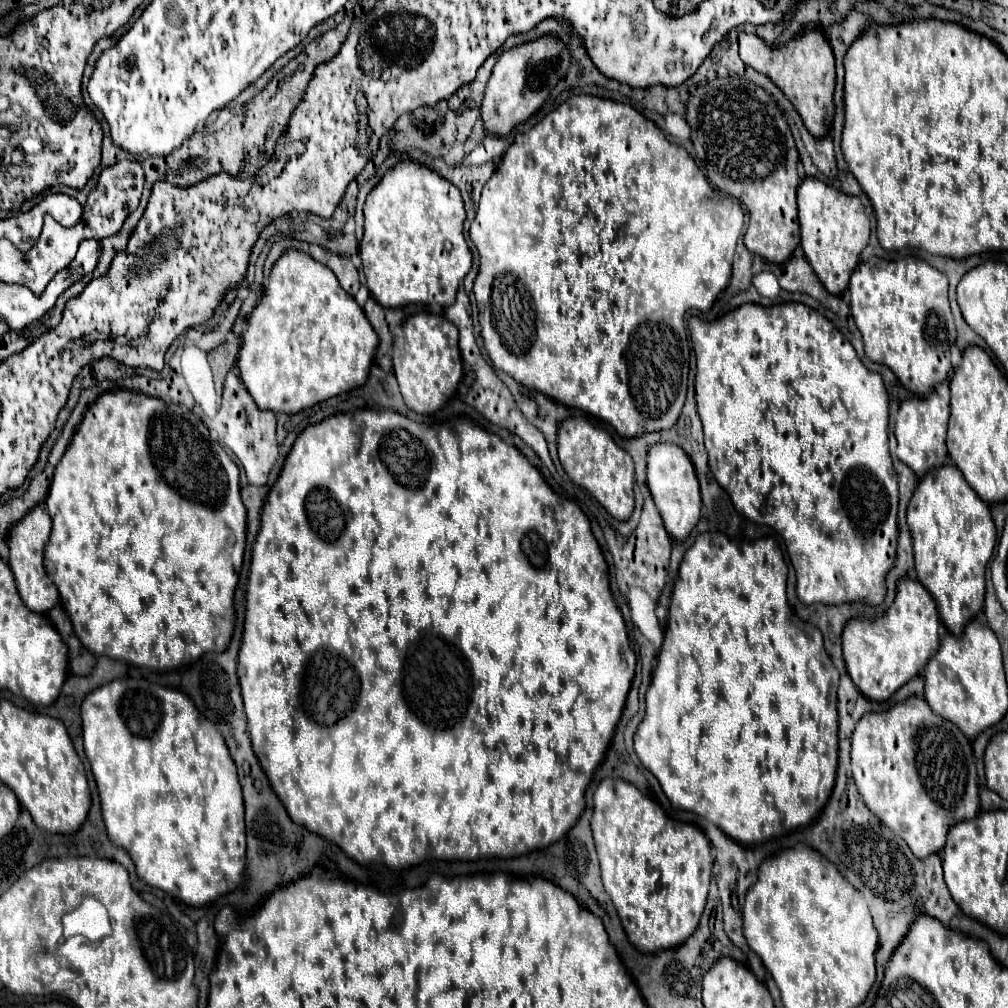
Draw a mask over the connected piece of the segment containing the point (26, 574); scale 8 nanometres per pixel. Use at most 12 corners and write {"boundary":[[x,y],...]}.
{"boundary":[[41,504],[9,528],[9,566],[29,610],[59,598],[43,568],[51,532]]}

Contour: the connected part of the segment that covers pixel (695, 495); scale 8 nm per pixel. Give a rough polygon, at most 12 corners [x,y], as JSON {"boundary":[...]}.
{"boundary":[[677,444],[647,452],[647,486],[675,540],[701,516],[689,456]]}

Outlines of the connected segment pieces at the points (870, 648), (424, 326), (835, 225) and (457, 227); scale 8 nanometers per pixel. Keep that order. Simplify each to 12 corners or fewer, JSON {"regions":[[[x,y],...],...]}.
{"regions":[[[897,584],[893,606],[843,628],[853,684],[889,700],[939,646],[933,596]],[[413,314],[393,342],[407,408],[433,414],[457,390],[457,328]],[[807,176],[805,258],[843,294],[869,242],[861,200]],[[401,160],[365,202],[385,308],[455,302],[471,268],[457,186]]]}

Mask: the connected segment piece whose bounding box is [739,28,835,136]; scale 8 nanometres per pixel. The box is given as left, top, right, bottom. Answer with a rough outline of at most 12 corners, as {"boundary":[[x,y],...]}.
{"boundary":[[821,30],[779,48],[739,34],[815,136],[833,122],[835,58]]}

